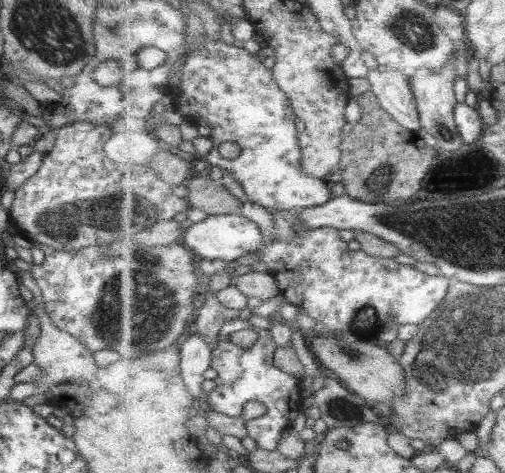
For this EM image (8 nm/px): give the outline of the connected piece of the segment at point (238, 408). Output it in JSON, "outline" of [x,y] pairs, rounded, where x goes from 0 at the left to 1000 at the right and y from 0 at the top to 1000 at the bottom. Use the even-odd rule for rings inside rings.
{"outline":[[[461,674],[446,683],[438,698],[438,710],[434,710],[434,736],[426,736],[426,744],[420,744],[422,761],[418,776],[432,789],[430,799],[424,814],[414,818],[414,831],[408,839],[412,841],[410,846],[416,852],[418,865],[459,882],[477,879],[477,875],[481,875],[481,863],[485,863],[485,854],[489,854],[493,846],[519,850],[529,865],[527,873],[515,882],[487,890],[491,920],[509,932],[515,947],[550,953],[560,909],[576,903],[580,888],[598,873],[602,863],[600,852],[592,844],[592,839],[598,837],[598,799],[588,799],[588,795],[568,791],[568,786],[556,786],[556,778],[549,778],[549,774],[541,770],[541,748],[545,748],[545,740],[549,740],[550,732],[531,704],[533,700],[503,689],[493,677]],[[485,696],[501,698],[501,702],[515,708],[497,736],[477,736],[477,732],[461,727],[457,715],[453,715],[463,702]]]}

